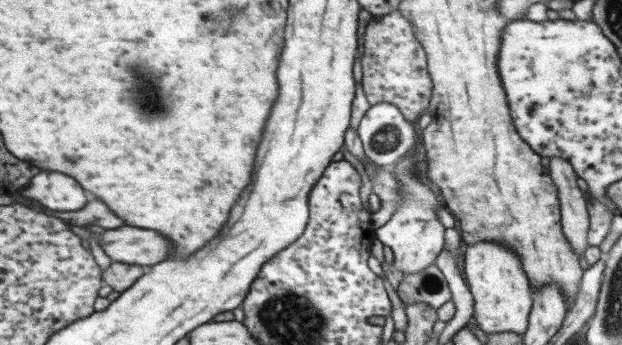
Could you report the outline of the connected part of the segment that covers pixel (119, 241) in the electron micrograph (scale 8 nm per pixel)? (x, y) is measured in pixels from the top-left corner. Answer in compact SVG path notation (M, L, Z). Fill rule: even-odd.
M121 227L105 230L99 239L101 249L111 262L149 267L167 259L171 253L167 239L149 229Z

